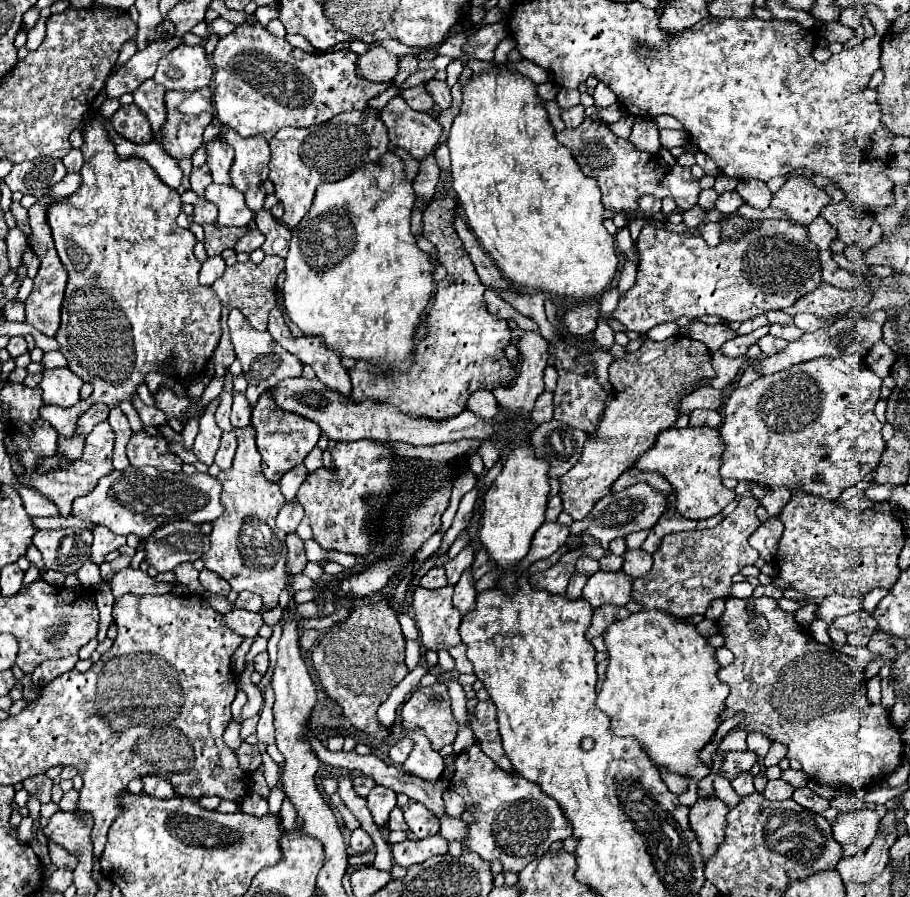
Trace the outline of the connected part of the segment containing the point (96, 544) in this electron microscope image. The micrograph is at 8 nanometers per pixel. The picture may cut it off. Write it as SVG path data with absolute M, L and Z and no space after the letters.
M96 526L92 534L94 534L94 542L92 542L90 560L92 560L94 564L98 564L98 566L104 562L104 558L106 558L110 552L114 552L114 550L118 550L120 546L126 544L126 538L124 538L124 536L112 534L106 526Z

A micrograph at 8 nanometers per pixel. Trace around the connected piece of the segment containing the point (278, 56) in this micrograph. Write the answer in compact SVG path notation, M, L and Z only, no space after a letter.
M260 22L242 24L232 34L222 36L212 54L212 62L216 66L216 76L214 76L216 116L220 124L238 130L238 134L244 138L262 134L266 140L270 140L284 126L308 128L314 124L328 122L330 118L346 110L364 110L368 106L368 100L384 92L390 84L372 84L364 82L362 78L356 78L356 58L358 54L350 50L338 50L338 52L332 50L322 56L306 54L300 48L290 46L286 38L272 36Z

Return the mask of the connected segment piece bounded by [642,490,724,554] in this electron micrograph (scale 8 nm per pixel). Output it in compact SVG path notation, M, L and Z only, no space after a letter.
M672 490L672 494L668 496L668 508L666 508L666 512L662 514L660 522L650 530L648 538L646 538L644 544L642 544L642 548L644 548L648 554L652 554L652 552L658 548L662 536L666 536L668 532L694 530L694 528L714 528L716 524L720 524L720 522L724 520L724 514L718 514L718 516L708 518L708 520L686 520L686 518L682 518L682 514L678 514L674 502L676 502L676 492Z

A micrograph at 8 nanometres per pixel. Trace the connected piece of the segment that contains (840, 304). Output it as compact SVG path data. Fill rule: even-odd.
M820 284L818 290L814 290L812 294L806 294L804 298L800 298L800 302L796 302L784 312L788 312L790 316L796 316L798 312L810 312L816 318L830 320L836 316L844 316L854 298L856 298L856 292L840 290L830 284Z

